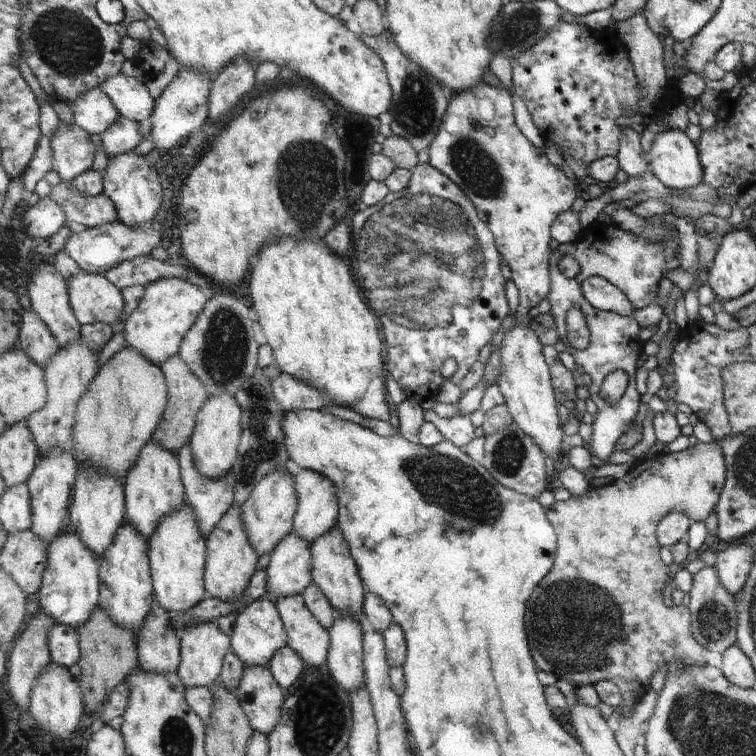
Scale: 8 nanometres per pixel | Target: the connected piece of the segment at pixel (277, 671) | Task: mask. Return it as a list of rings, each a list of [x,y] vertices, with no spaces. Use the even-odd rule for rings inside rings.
[[[289,645],[281,648],[281,650],[273,656],[273,660],[268,668],[276,678],[277,684],[284,690],[291,688],[291,686],[301,678],[301,674],[306,672],[303,658]]]

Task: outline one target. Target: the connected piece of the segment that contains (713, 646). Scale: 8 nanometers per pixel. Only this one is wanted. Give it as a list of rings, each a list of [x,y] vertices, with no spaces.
[[[703,566],[691,576],[692,584],[689,590],[689,602],[685,610],[688,612],[690,630],[697,644],[705,651],[721,654],[725,648],[736,645],[736,611],[733,605],[733,595],[729,594],[721,584],[715,570],[711,566]]]

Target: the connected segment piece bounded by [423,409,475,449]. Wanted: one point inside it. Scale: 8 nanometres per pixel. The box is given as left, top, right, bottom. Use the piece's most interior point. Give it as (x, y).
(459, 431)

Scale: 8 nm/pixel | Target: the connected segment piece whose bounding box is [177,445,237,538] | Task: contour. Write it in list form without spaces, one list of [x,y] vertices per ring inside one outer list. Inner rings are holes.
[[[190,445],[181,448],[177,456],[188,494],[188,504],[193,512],[197,512],[201,532],[205,538],[209,538],[235,502],[235,474],[229,472],[227,476],[221,476],[221,480],[209,480],[201,476],[195,468]]]

